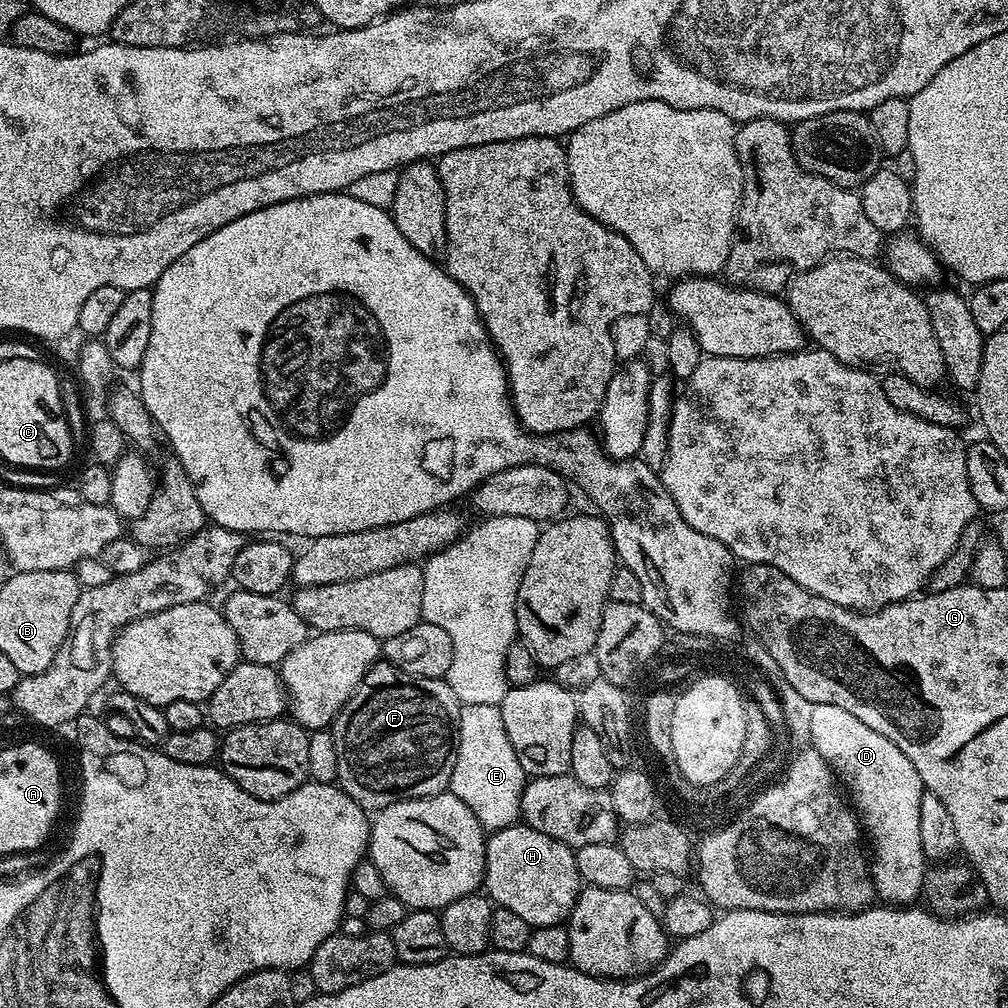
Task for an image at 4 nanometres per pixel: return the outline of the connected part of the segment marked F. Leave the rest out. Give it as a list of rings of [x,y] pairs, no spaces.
[[[378,662],[330,725],[338,750],[339,787],[365,810],[449,791],[461,707],[447,679],[422,678]]]

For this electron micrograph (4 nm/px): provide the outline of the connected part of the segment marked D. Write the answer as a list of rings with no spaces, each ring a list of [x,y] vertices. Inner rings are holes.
[[[814,704],[808,740],[846,789],[870,841],[870,867],[877,897],[888,906],[919,901],[924,891],[926,861],[918,835],[918,806],[922,806],[926,789],[918,770],[914,770],[914,762],[890,738],[871,730],[840,706]]]

